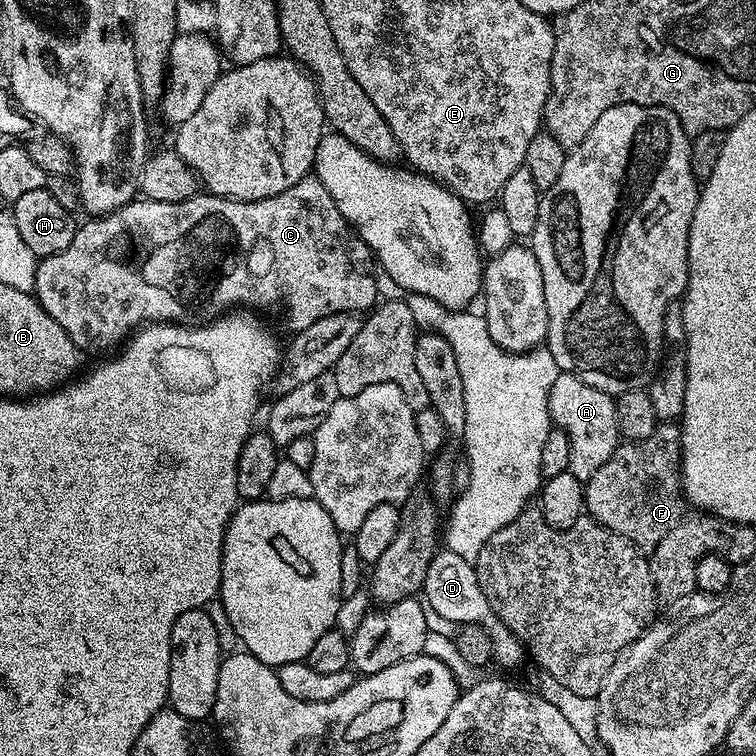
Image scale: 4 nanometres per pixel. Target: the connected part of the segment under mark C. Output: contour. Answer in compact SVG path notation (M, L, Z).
M309 174L294 182L294 186L290 186L290 190L282 190L282 194L274 194L261 200L227 200L224 196L211 194L197 194L182 202L154 202L137 198L118 211L108 213L107 216L88 218L85 221L85 224L81 223L77 227L74 238L70 246L66 246L66 250L53 256L45 256L37 263L34 289L36 301L42 306L42 310L46 310L46 314L50 314L50 318L54 318L54 322L58 322L58 326L62 326L62 330L66 330L66 334L70 334L70 338L85 353L104 352L112 347L115 349L121 342L127 341L133 332L149 324L200 326L239 308L244 310L264 308L271 300L284 300L284 316L288 319L293 333L306 330L308 326L320 318L326 318L327 315L339 312L364 314L378 304L376 290L378 268L374 263L373 254L356 229L346 218L342 218L334 198L330 198L330 190L322 186L322 182L315 174Z

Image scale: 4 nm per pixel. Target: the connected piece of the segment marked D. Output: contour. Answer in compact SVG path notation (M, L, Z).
M447 550L437 551L436 556L430 562L430 570L426 570L422 596L427 607L438 610L438 614L442 614L442 618L450 618L450 622L454 622L457 626L461 624L481 624L492 639L493 661L525 659L526 649L524 645L497 618L495 610L490 606L482 586L478 582L476 565L473 561Z

